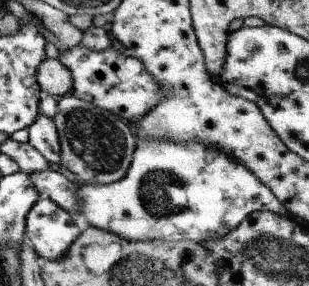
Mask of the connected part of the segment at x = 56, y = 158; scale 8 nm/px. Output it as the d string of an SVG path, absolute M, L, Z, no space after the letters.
M38 115L27 127L28 143L51 164L60 164L60 144L54 122L47 117Z

